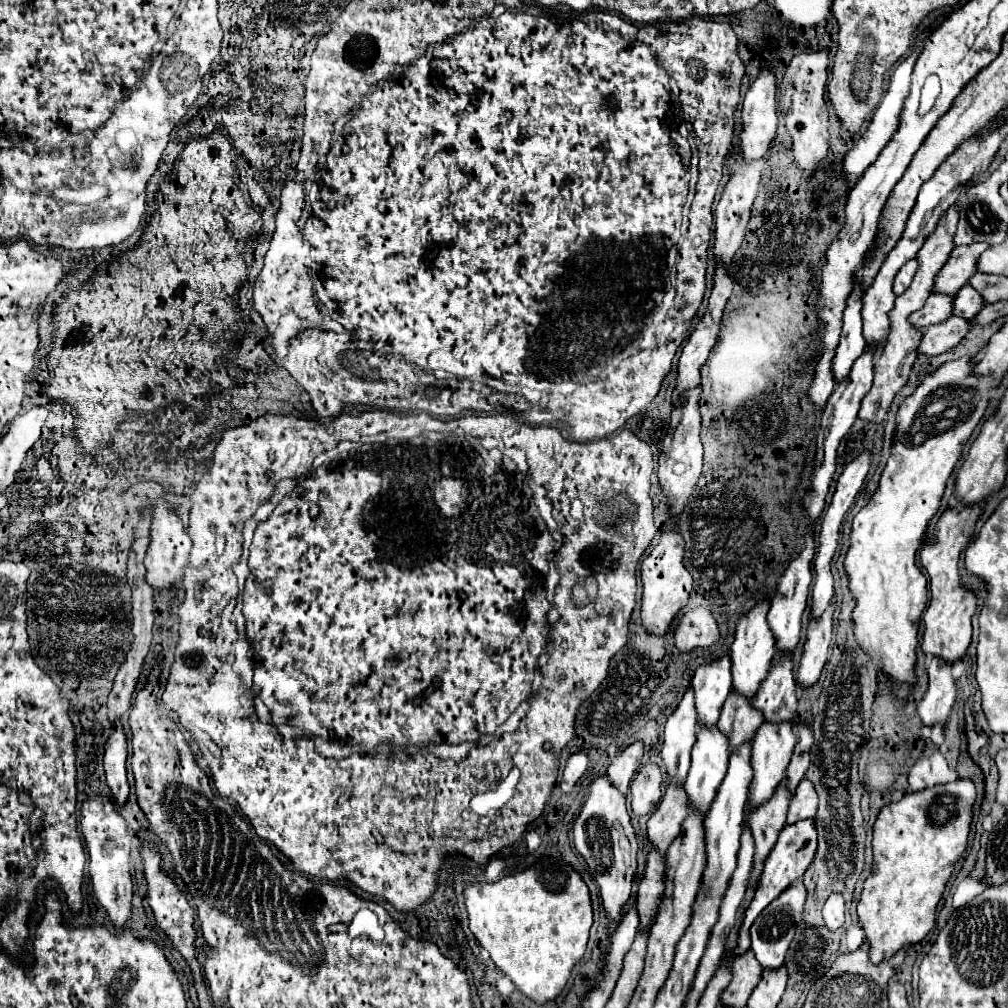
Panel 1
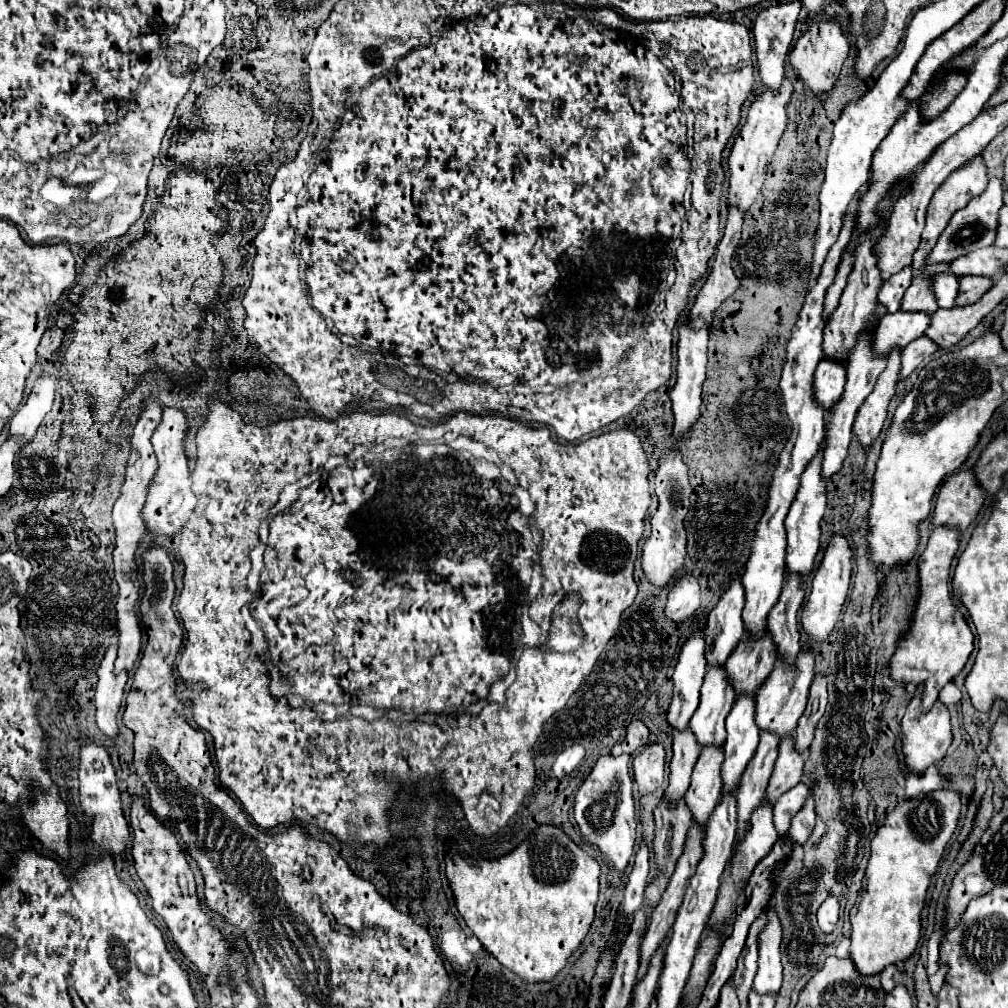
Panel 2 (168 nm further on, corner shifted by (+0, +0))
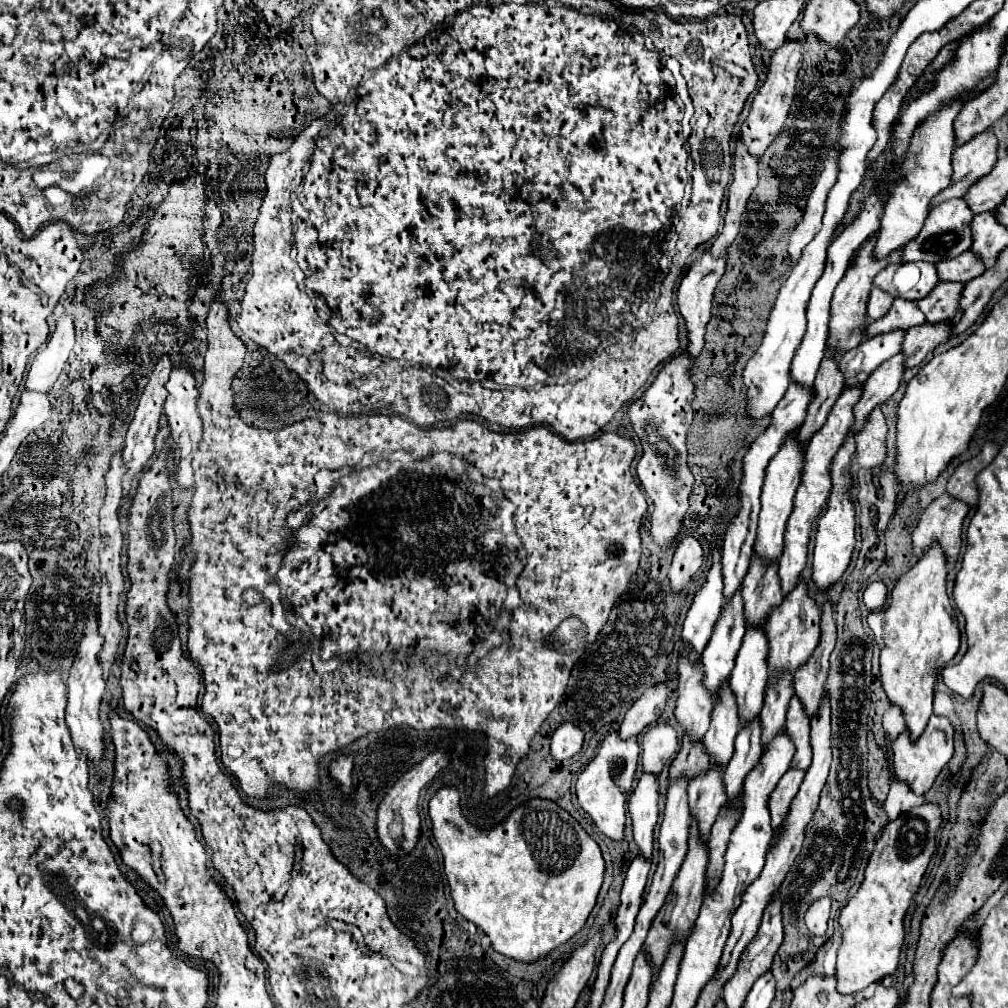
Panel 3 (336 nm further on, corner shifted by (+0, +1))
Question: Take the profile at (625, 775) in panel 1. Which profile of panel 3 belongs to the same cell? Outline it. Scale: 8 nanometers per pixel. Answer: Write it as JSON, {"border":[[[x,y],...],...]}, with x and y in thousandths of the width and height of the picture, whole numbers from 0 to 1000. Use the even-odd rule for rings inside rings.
{"border":[[[652,680],[644,686],[640,686],[628,697],[628,701],[620,707],[620,713],[618,713],[616,723],[614,723],[614,731],[624,733],[630,729],[636,729],[638,723],[646,721],[656,711],[658,701],[660,701],[660,693],[662,693],[662,682],[660,680]]]}

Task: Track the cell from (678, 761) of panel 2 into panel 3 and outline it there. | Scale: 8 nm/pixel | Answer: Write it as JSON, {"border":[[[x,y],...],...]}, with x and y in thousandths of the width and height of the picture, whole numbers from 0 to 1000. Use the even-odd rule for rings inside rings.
{"border":[[[674,656],[674,682],[672,682],[672,701],[670,713],[680,725],[680,729],[689,737],[695,735],[703,723],[703,709],[707,699],[703,699],[703,689],[695,684],[695,658],[691,664]]]}

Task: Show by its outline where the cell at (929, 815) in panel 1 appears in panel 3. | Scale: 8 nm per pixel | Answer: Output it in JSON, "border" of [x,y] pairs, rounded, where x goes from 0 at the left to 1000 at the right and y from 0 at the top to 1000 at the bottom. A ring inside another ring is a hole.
{"border":[[[916,797],[916,799],[906,801],[902,807],[894,807],[888,814],[880,816],[878,822],[874,824],[874,830],[870,832],[868,842],[858,860],[858,872],[856,872],[852,884],[848,886],[848,890],[834,902],[834,908],[832,908],[832,916],[834,916],[834,924],[836,924],[836,934],[830,943],[830,971],[832,971],[830,981],[832,981],[832,985],[856,983],[860,977],[876,971],[878,967],[886,967],[888,961],[892,959],[892,949],[894,949],[894,941],[898,936],[896,912],[898,912],[898,906],[902,902],[906,888],[912,882],[916,866],[930,842],[928,828],[934,818],[936,818],[936,811],[934,811],[932,799]]]}

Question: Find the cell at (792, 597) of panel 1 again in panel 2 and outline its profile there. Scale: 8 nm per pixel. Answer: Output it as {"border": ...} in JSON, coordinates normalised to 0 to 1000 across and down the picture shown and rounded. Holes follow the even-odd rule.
{"border":[[[813,444],[813,450],[805,456],[805,460],[801,462],[801,466],[795,472],[793,488],[791,488],[791,492],[783,504],[781,516],[779,516],[779,524],[781,524],[781,567],[795,567],[797,575],[805,567],[809,550],[813,546],[813,530],[814,530],[813,520],[814,520],[818,500],[820,500],[820,494],[818,494],[818,482],[820,480],[814,474],[814,456],[816,454],[814,454],[814,444]]]}

